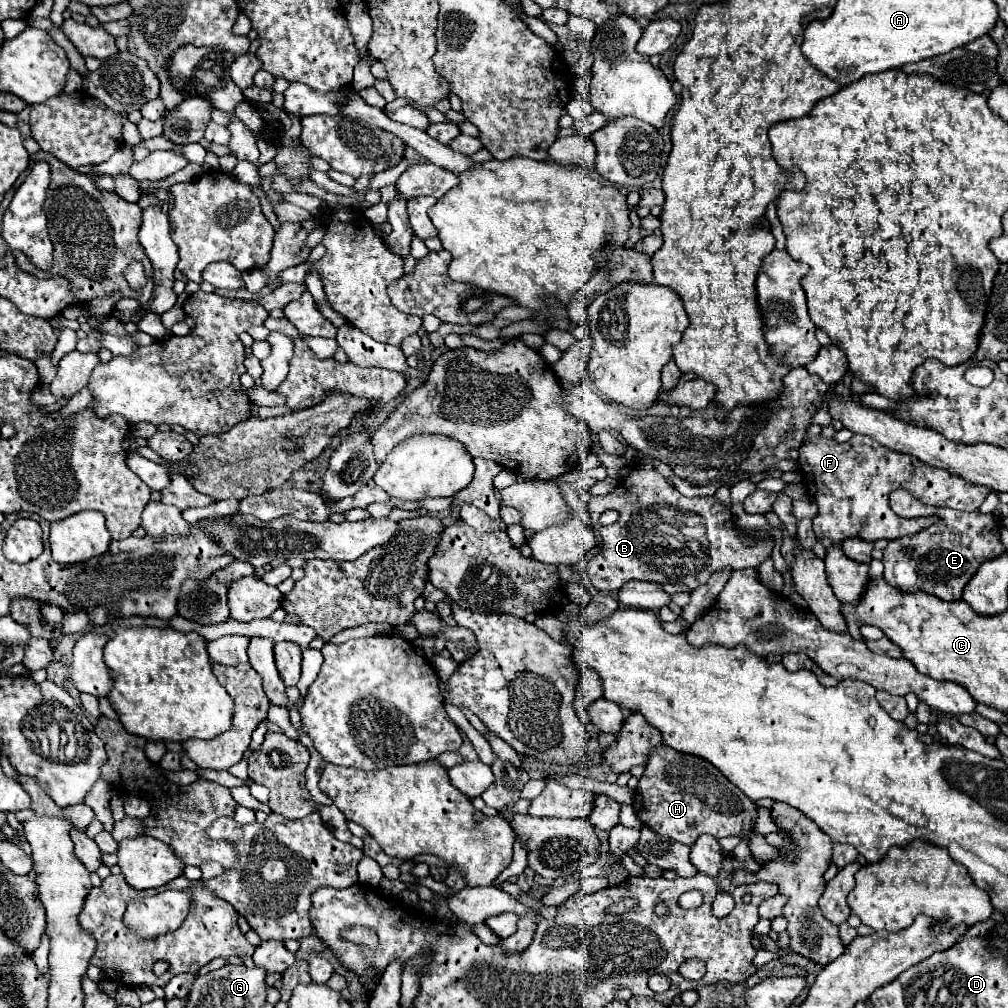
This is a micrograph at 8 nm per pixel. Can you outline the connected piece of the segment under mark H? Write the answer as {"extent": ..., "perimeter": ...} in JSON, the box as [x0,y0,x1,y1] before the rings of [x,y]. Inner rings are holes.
{"extent":[632,745,784,863],"perimeter":[[[666,745],[650,751],[646,771],[640,777],[632,805],[646,827],[688,847],[694,845],[696,837],[702,833],[708,833],[716,839],[736,835],[748,841],[752,857],[762,859],[764,863],[770,863],[784,855],[784,851],[768,845],[764,837],[758,837],[758,833],[754,833],[758,817],[754,801],[744,797],[744,793],[736,789],[736,785],[732,785],[728,779],[724,779],[722,773],[708,761],[676,753]]]}

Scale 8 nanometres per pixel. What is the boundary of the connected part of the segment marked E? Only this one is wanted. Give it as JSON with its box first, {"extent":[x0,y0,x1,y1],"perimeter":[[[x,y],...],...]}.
{"extent":[884,509,1004,601],"perimeter":[[[936,509],[938,523],[912,535],[890,541],[884,549],[884,579],[900,591],[926,591],[944,601],[958,601],[962,589],[976,573],[980,563],[1004,553],[1000,543],[1000,521],[994,515],[978,515],[976,511]]]}

